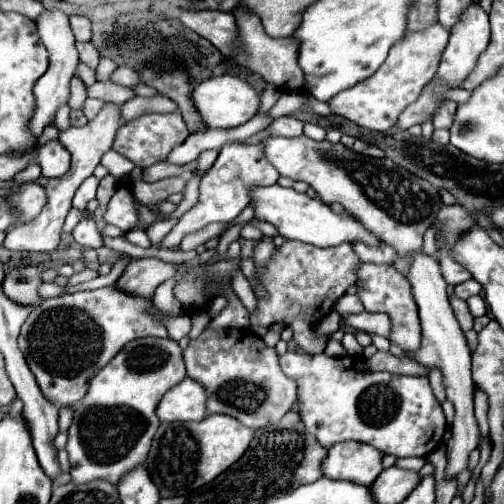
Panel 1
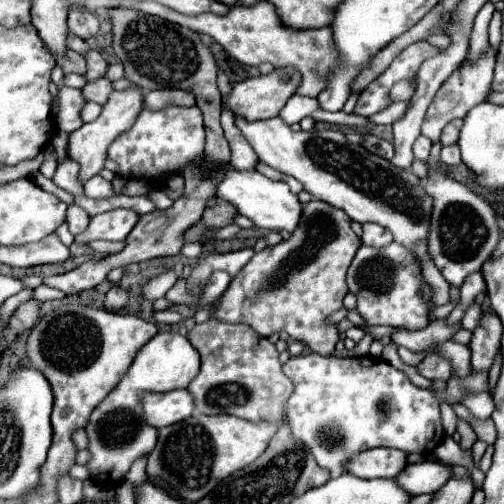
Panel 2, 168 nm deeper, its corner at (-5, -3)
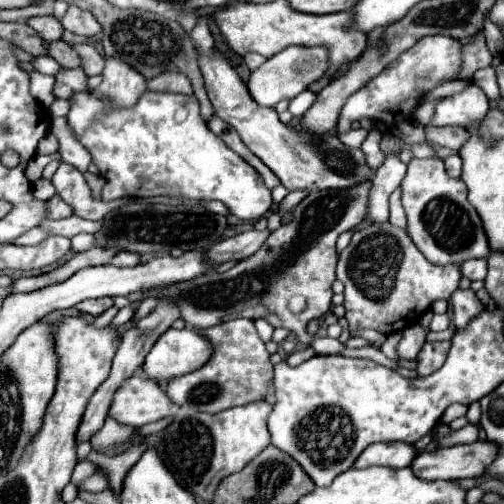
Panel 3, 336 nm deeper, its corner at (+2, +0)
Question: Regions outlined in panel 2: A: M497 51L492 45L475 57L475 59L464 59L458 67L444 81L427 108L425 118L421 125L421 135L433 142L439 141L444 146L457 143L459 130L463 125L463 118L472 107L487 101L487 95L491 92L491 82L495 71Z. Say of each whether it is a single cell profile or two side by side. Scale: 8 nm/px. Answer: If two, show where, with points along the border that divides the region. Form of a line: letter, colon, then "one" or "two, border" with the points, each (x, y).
A: two, border (462, 119), (452, 119), (441, 130), (439, 140)

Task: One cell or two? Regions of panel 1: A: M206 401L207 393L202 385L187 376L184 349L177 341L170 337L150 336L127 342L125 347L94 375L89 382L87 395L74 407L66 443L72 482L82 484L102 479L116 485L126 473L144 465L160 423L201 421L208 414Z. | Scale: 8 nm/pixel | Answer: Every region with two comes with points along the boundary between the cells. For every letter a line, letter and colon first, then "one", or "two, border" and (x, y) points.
A: two, border (187, 376), (172, 386), (158, 400), (155, 412), (160, 422)

